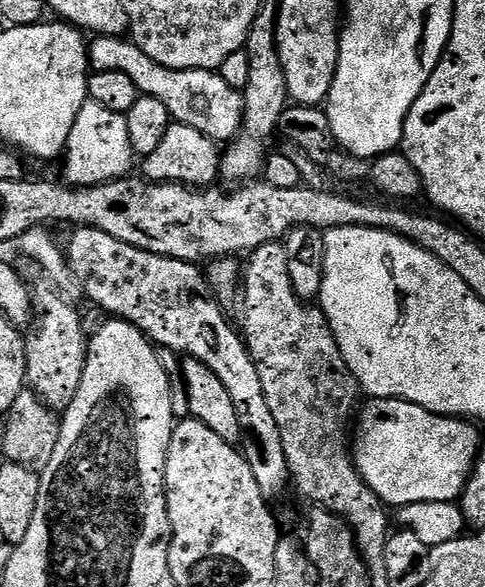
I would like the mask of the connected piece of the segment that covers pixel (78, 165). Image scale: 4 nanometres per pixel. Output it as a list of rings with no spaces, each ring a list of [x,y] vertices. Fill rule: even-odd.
[[[88,98],[77,113],[77,122],[73,122],[73,130],[69,130],[66,160],[66,183],[77,188],[92,188],[95,184],[124,179],[130,173],[127,171],[131,168],[131,160],[133,161],[126,115],[105,110],[105,106]]]

